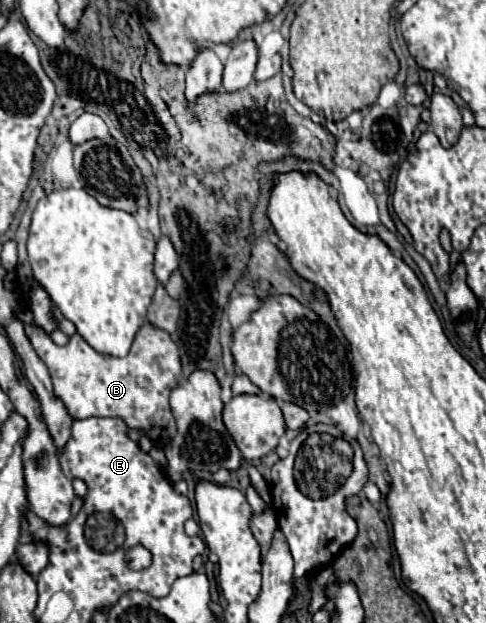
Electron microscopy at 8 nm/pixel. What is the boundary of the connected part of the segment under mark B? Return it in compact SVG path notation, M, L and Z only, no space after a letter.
M25 323L25 333L35 353L49 369L55 395L63 399L73 419L121 417L125 419L127 427L143 429L155 447L163 447L169 443L173 431L177 431L169 407L169 395L171 389L175 389L183 379L183 375L177 345L165 331L145 323L135 335L129 355L123 359L97 353L77 333L65 347L57 347L51 341L49 333L45 333L39 325Z

